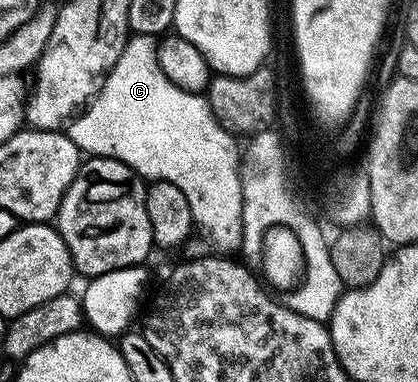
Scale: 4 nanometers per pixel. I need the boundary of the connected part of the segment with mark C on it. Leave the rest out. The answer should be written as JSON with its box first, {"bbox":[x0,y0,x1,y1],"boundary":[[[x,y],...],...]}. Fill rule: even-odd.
{"bbox":[68,35,243,253],"boundary":[[[151,35],[129,38],[123,53],[119,53],[119,61],[115,61],[111,73],[105,78],[101,91],[87,109],[68,124],[69,140],[86,156],[118,159],[146,181],[162,179],[183,189],[183,197],[187,197],[187,205],[191,205],[193,222],[213,246],[210,248],[217,253],[236,252],[243,235],[242,152],[238,140],[221,128],[204,94],[184,91],[179,89],[179,85],[171,85],[171,81],[167,81],[163,69],[159,69],[157,45],[158,40]]]}

